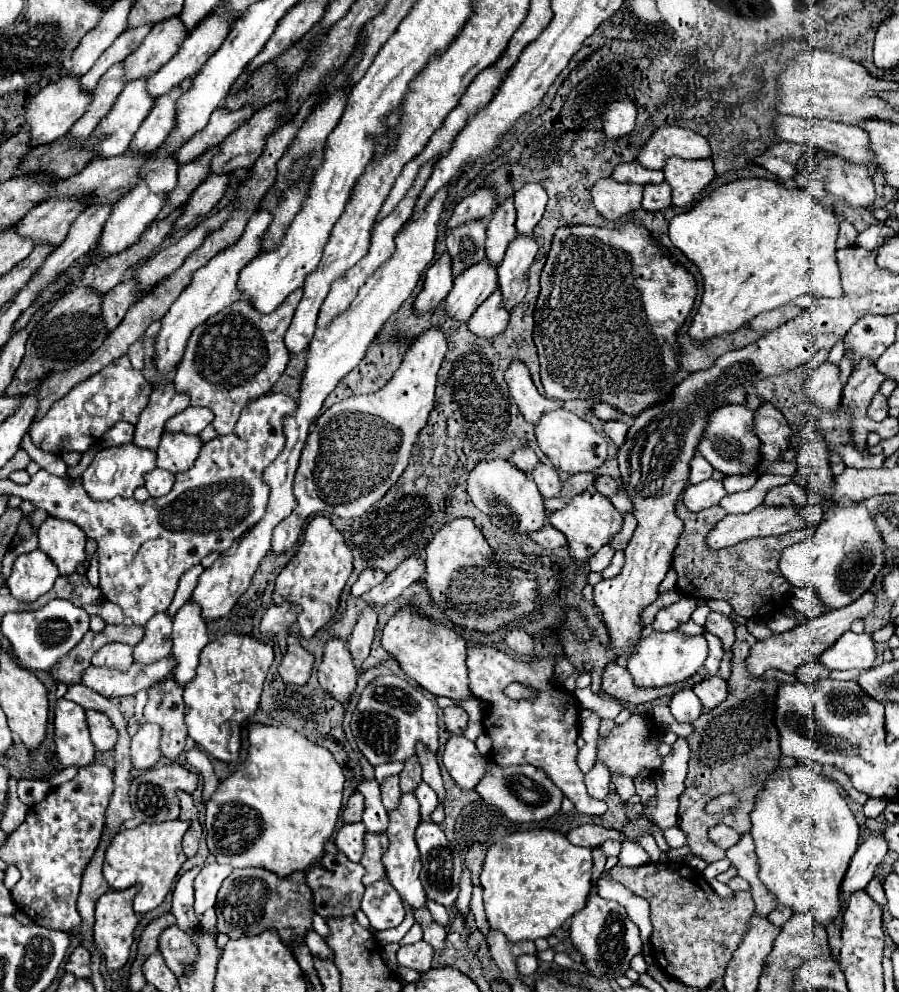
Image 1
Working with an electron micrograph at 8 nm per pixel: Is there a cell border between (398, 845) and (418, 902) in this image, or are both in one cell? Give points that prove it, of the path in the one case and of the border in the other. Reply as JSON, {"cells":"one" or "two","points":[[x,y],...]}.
{"cells":"one","points":[[406,878]]}

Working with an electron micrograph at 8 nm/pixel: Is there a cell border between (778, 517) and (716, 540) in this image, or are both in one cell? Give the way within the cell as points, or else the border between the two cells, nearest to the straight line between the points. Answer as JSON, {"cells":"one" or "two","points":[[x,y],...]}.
{"cells":"one","points":[[752,520]]}

